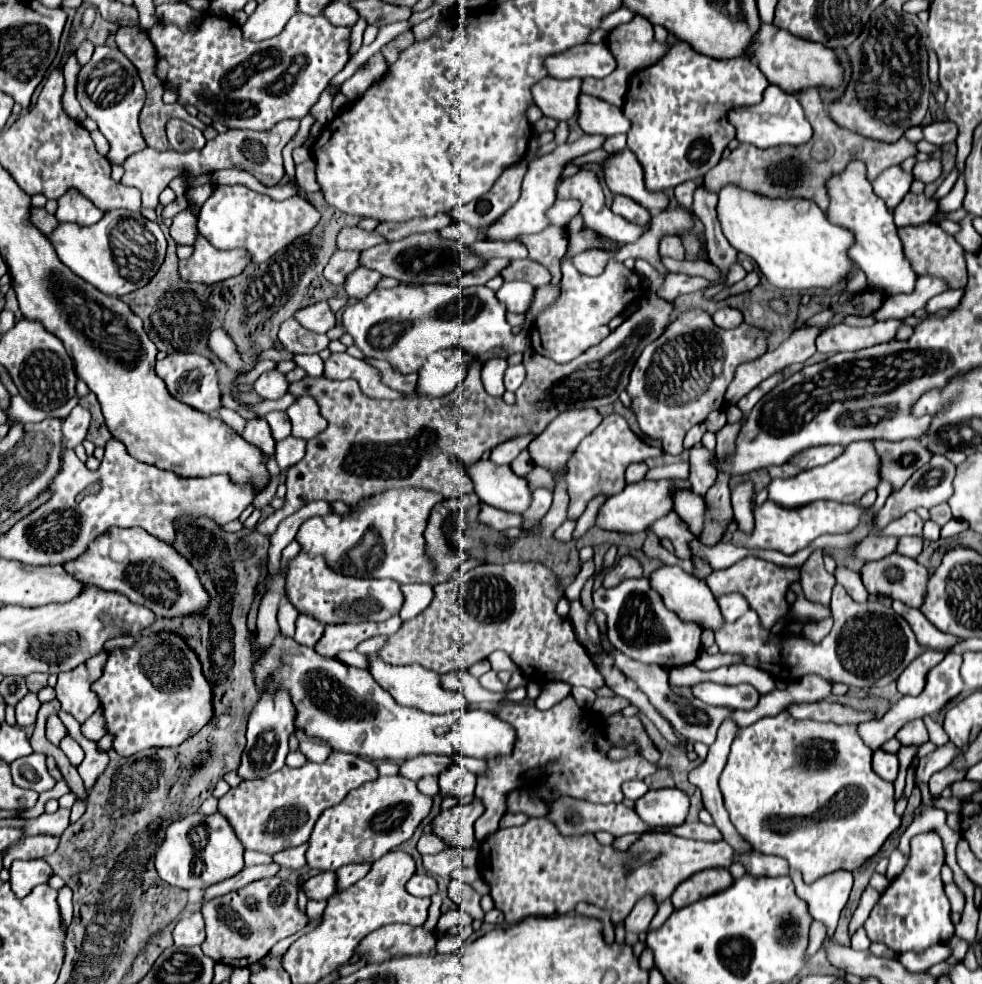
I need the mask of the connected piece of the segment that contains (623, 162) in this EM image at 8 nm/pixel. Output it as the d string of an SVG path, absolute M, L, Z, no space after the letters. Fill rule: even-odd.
M624 148L616 154L610 154L602 162L604 180L612 194L624 194L636 200L640 206L648 208L650 212L660 212L668 206L668 198L664 192L648 192L644 186L642 166L636 156Z

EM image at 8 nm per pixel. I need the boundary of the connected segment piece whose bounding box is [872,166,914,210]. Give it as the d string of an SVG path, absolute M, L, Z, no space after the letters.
M892 166L892 168L884 170L876 178L876 182L872 182L872 188L874 188L874 194L886 202L888 210L894 210L898 206L898 202L902 202L902 198L910 190L912 180L914 178L910 174L906 174L900 166Z

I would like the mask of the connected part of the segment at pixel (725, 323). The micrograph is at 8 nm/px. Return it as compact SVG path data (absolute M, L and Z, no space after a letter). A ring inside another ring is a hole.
M720 308L714 316L712 316L712 320L716 322L716 326L720 326L720 328L736 328L736 326L740 326L742 322L744 322L744 318L742 318L742 312L740 310L736 310L736 308Z

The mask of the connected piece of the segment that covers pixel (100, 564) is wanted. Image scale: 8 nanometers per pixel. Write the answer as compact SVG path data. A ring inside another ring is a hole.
M112 528L96 538L86 554L64 564L68 574L76 574L80 582L124 594L130 602L150 608L156 616L172 618L200 612L208 606L208 592L202 588L192 564L170 544L154 538L140 528Z

